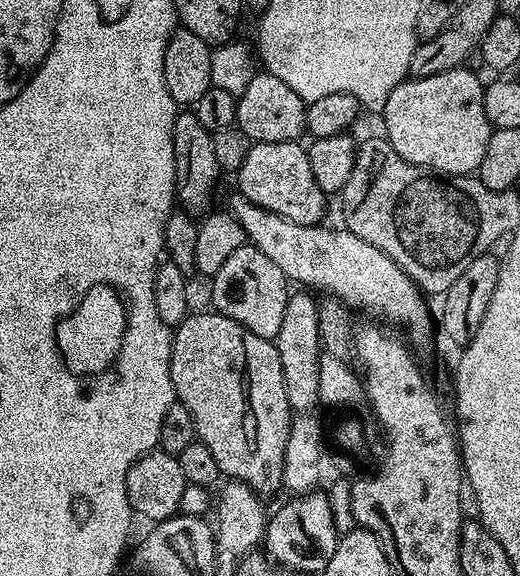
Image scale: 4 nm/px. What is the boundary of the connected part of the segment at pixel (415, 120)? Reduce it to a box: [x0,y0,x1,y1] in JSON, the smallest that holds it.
[382,68,494,175]

